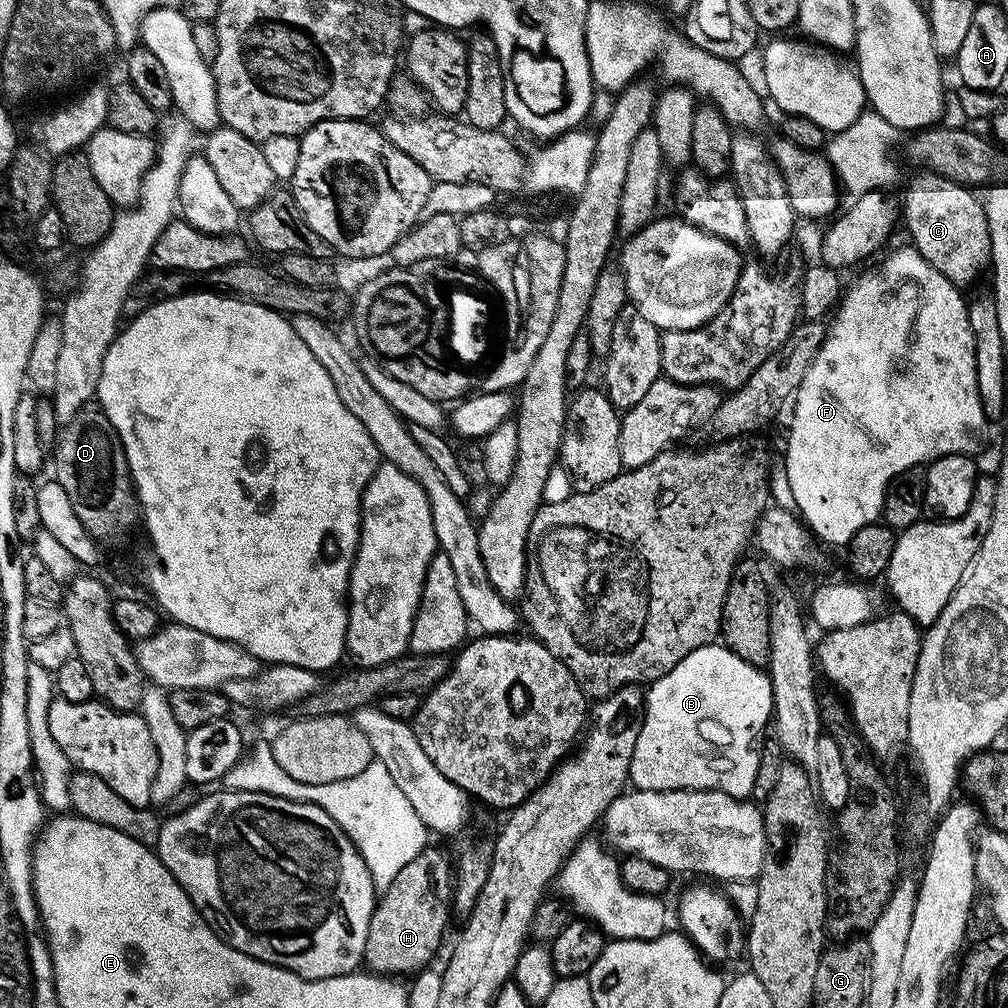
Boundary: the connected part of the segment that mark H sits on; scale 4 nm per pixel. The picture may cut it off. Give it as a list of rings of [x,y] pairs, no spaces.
[[[426,846],[398,872],[379,897],[367,931],[365,965],[375,975],[393,978],[426,968],[435,956],[453,911],[455,871],[451,859]]]

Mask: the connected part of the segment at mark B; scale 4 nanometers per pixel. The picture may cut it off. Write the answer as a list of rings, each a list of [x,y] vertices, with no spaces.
[[[717,642],[707,644],[684,658],[665,676],[653,680],[646,692],[644,710],[640,721],[640,733],[634,746],[634,758],[630,762],[630,780],[639,790],[714,790],[727,796],[737,798],[751,797],[752,787],[754,786],[754,774],[758,774],[758,762],[760,761],[760,746],[762,737],[773,719],[772,714],[772,680],[763,667],[756,667],[748,661],[743,661],[738,654],[734,654],[731,649]]]

